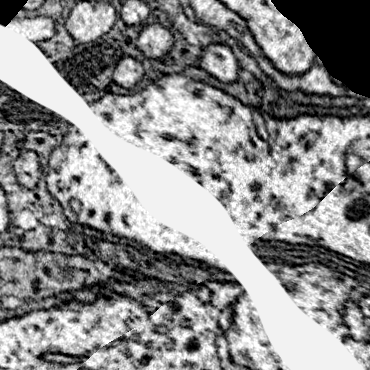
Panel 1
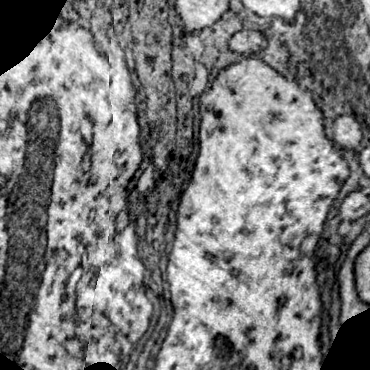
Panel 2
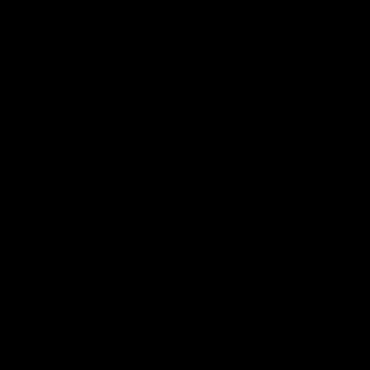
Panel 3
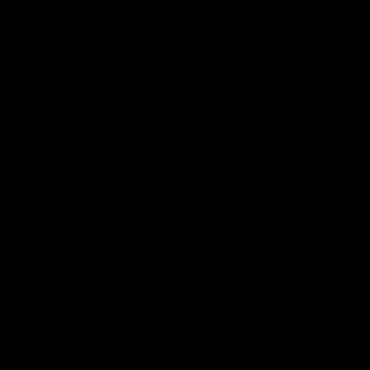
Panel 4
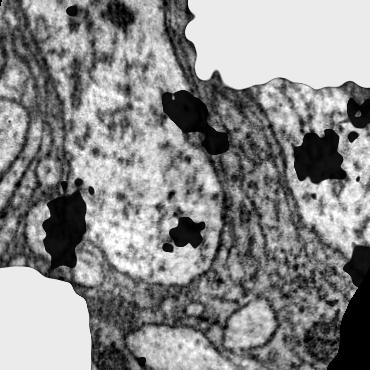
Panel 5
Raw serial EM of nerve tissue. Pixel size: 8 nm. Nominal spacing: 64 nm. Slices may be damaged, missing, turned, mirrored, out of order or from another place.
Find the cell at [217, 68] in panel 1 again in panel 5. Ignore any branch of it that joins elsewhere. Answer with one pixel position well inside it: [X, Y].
[49, 171]

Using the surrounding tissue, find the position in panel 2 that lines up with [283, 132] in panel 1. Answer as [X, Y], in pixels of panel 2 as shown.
[311, 279]

